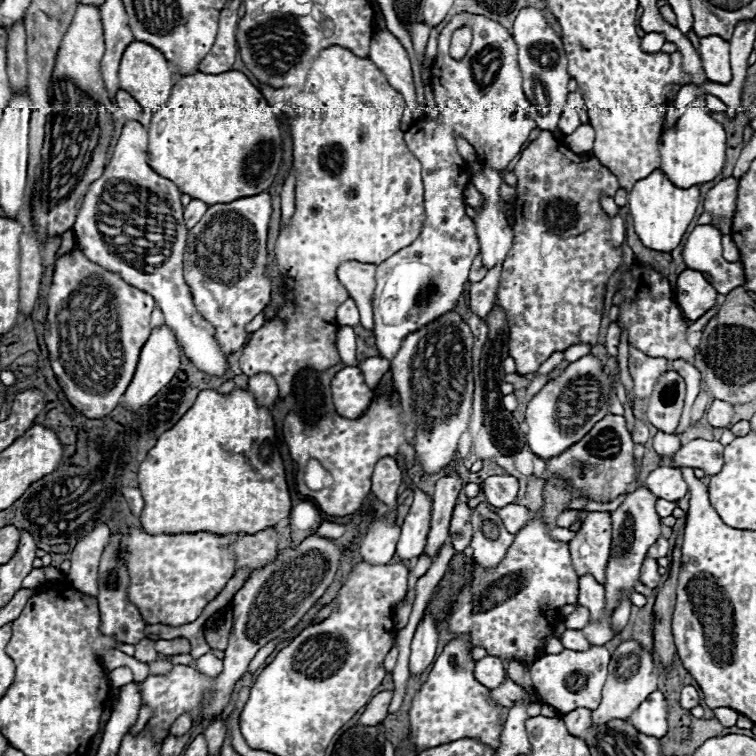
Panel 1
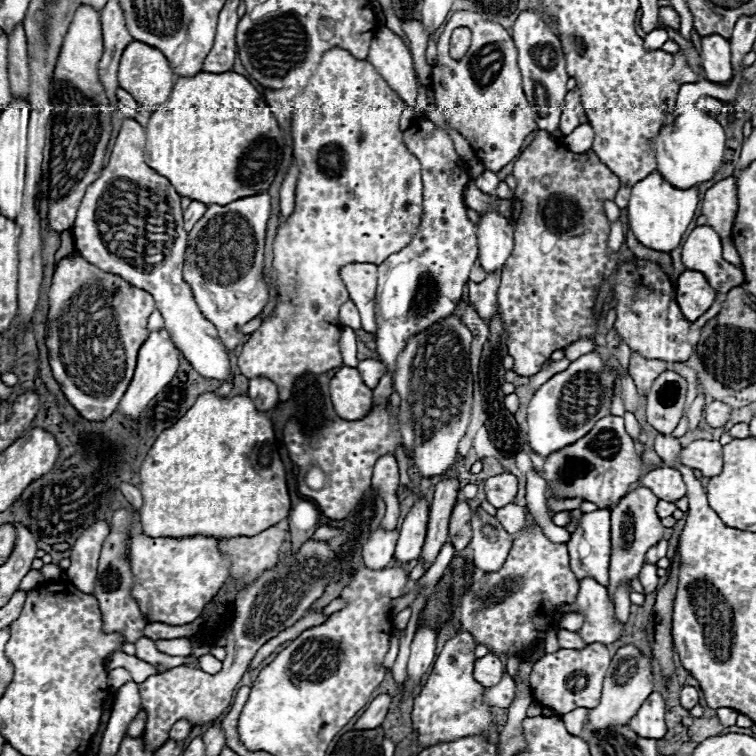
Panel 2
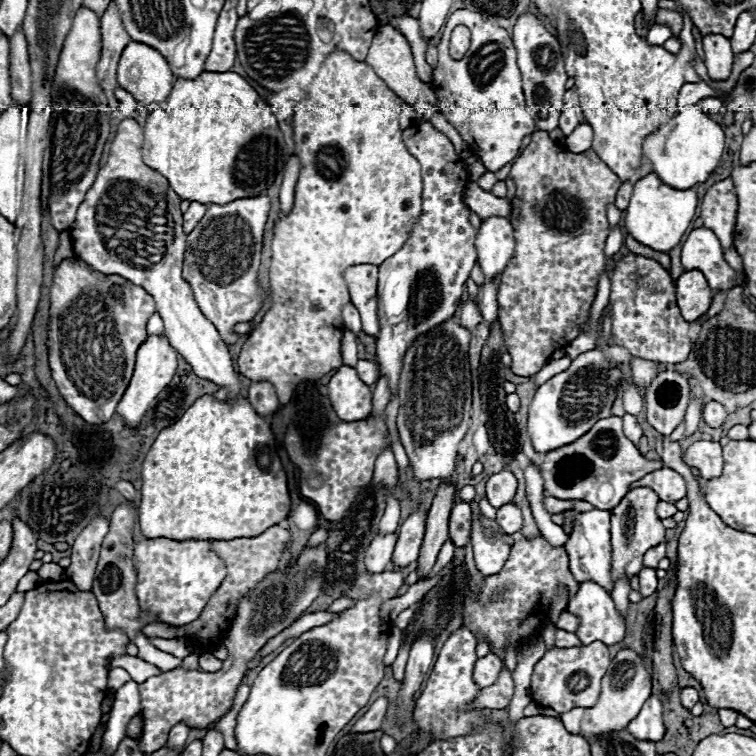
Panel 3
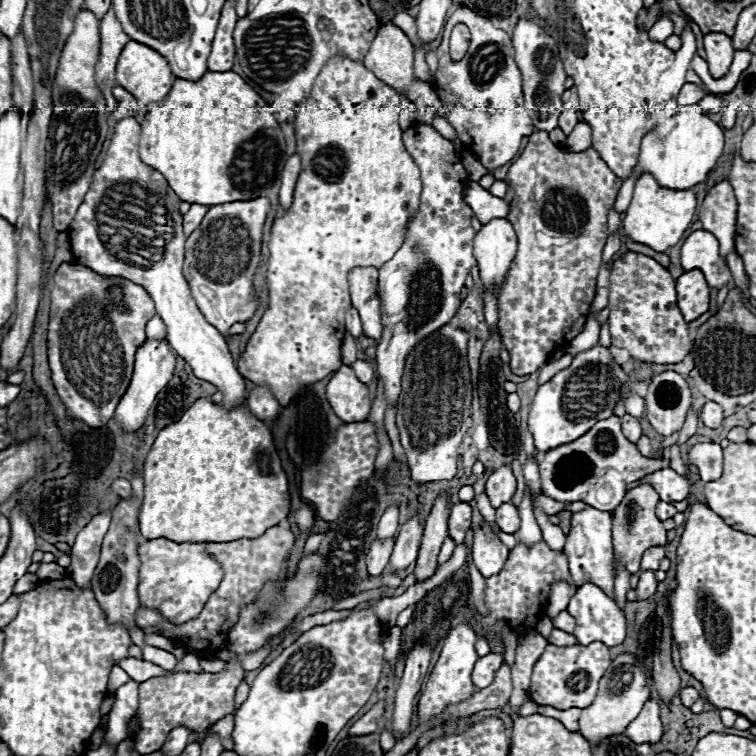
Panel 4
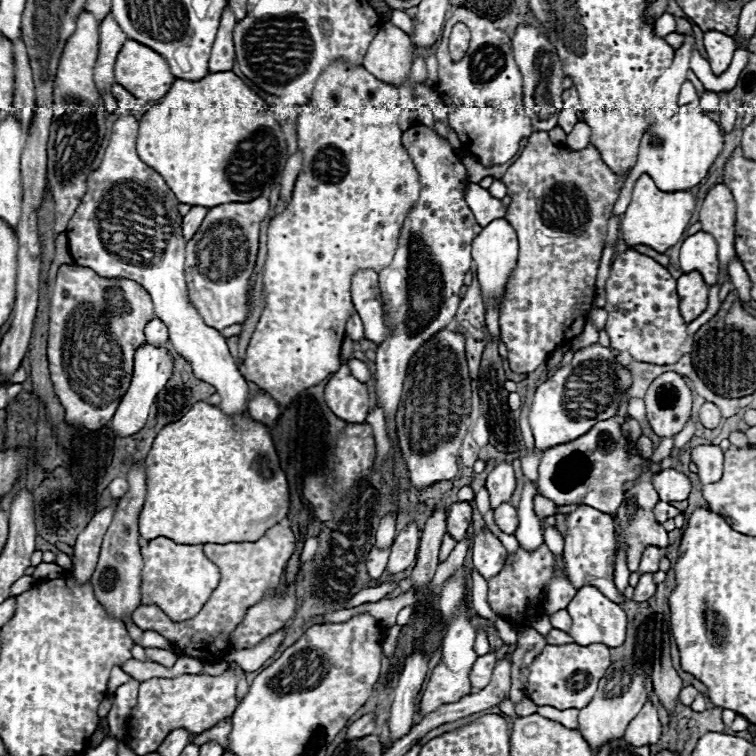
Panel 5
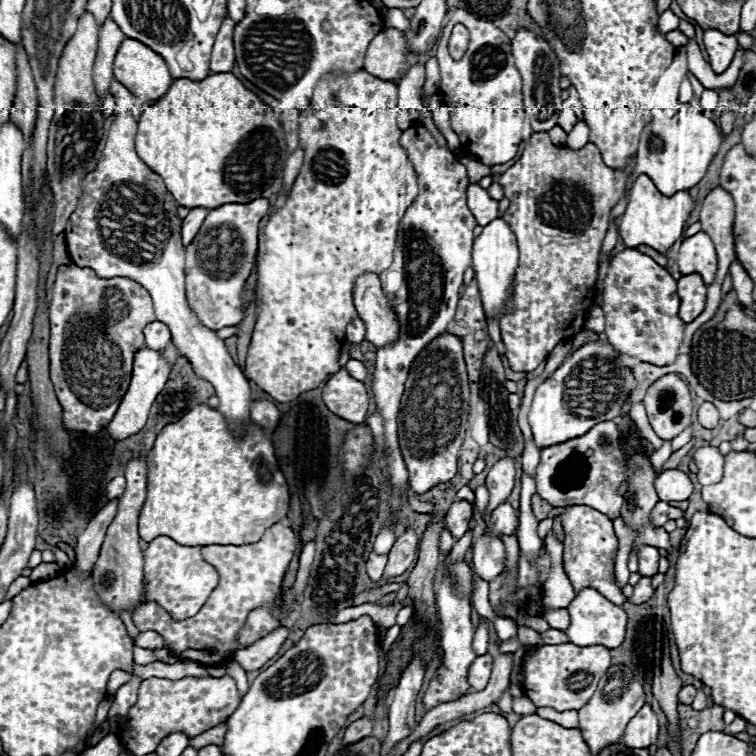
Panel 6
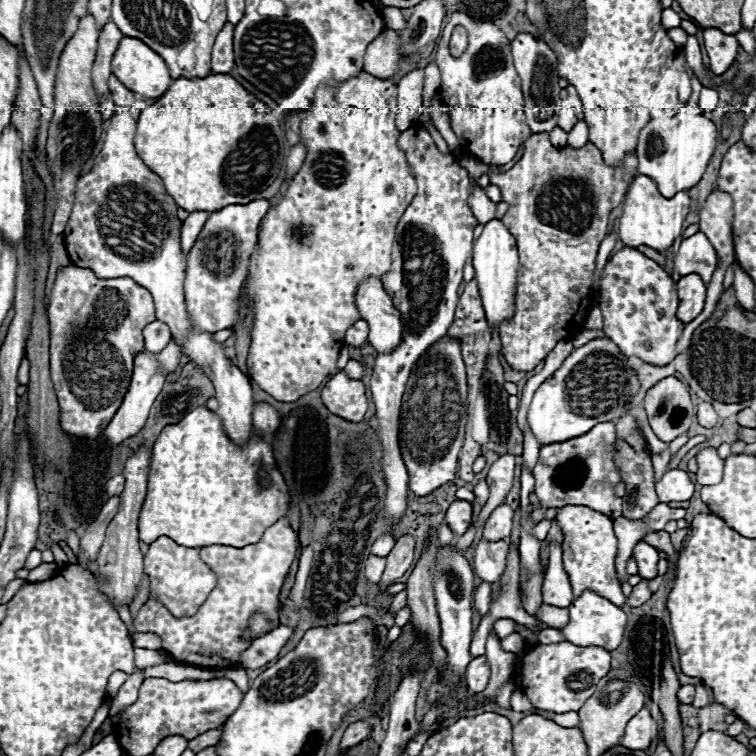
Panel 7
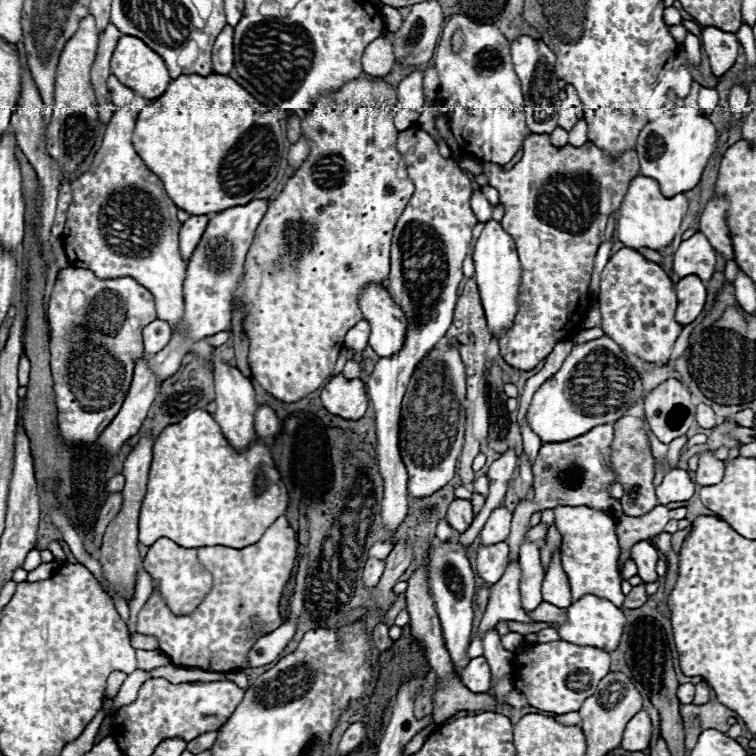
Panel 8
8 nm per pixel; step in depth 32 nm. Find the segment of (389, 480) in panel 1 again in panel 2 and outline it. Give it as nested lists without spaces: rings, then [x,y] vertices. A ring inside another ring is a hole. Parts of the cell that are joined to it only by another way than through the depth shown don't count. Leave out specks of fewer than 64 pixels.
[[[392,454],[382,456],[374,466],[372,490],[386,502],[386,516],[382,520],[384,528],[394,528],[398,522],[398,498],[396,490],[400,486],[400,470]]]

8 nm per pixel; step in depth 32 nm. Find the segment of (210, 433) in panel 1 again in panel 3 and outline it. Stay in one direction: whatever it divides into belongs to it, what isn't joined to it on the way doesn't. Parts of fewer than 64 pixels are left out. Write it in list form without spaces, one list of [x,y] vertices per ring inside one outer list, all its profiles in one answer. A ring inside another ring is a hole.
[[[212,394],[200,396],[176,424],[158,434],[146,454],[142,464],[142,504],[138,512],[146,538],[172,540],[252,538],[284,520],[290,512],[290,496],[268,420],[254,412],[248,398],[224,402]]]

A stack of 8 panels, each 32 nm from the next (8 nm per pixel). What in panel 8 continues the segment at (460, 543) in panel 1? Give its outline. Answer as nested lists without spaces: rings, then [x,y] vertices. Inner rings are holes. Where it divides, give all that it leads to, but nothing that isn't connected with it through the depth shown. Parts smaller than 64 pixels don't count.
[[[454,500],[448,508],[448,514],[446,514],[446,520],[448,524],[458,532],[462,534],[474,520],[474,512],[472,512],[472,504],[470,500]]]

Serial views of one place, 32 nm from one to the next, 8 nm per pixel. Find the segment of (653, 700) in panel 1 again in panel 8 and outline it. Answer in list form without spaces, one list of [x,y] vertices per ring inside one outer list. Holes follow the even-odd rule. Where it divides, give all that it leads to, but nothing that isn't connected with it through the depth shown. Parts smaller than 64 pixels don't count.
[[[640,710],[640,712],[628,722],[620,746],[626,748],[626,750],[630,750],[630,752],[646,750],[646,748],[650,746],[652,734],[654,734],[652,720],[650,720],[650,716],[648,716],[646,710]]]

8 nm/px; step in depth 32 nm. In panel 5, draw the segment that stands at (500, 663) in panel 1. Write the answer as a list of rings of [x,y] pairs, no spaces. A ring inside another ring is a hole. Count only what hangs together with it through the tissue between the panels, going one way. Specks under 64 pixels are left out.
[[[504,644],[497,652],[490,652],[486,656],[478,656],[478,660],[474,662],[472,666],[472,672],[470,672],[470,682],[474,686],[474,690],[480,690],[480,688],[486,688],[492,680],[492,672],[500,660],[508,650],[515,650],[516,646],[513,648]]]

